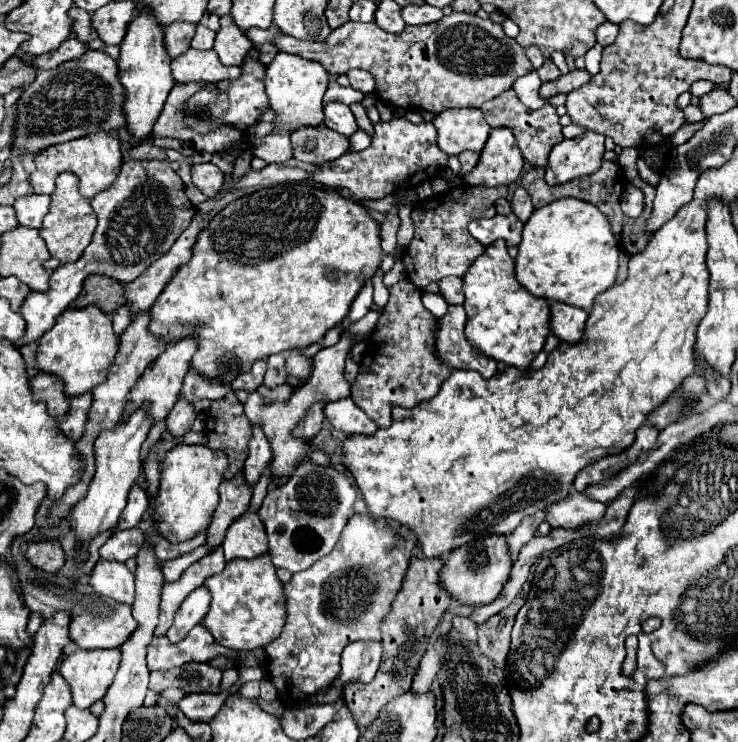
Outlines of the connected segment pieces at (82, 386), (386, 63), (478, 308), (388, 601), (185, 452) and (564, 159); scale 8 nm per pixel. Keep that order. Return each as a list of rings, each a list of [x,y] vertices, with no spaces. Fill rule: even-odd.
[[[83,307],[83,309],[67,309],[61,319],[51,327],[41,339],[37,349],[37,367],[45,373],[55,373],[65,381],[65,391],[69,397],[93,391],[95,385],[107,379],[107,371],[113,367],[119,351],[119,335],[113,331],[113,321],[99,311],[99,307]]]
[[[455,11],[455,13],[451,13],[451,15],[445,15],[439,23],[429,23],[429,25],[419,25],[419,27],[405,27],[405,31],[403,31],[403,33],[397,33],[397,35],[383,31],[383,29],[381,29],[379,25],[375,25],[373,21],[371,21],[371,23],[347,21],[347,23],[343,23],[341,27],[333,29],[333,31],[329,33],[329,37],[327,37],[323,43],[319,43],[319,41],[299,41],[299,39],[295,39],[295,37],[281,35],[281,37],[275,41],[275,45],[277,45],[281,51],[285,51],[285,53],[295,53],[295,55],[301,55],[301,57],[305,57],[305,59],[319,61],[319,63],[321,63],[323,67],[327,67],[327,71],[333,73],[333,75],[343,75],[343,73],[347,73],[349,69],[355,69],[355,67],[357,67],[357,69],[365,69],[365,71],[369,71],[369,73],[375,77],[375,97],[377,97],[377,99],[389,103],[391,107],[399,107],[399,109],[417,109],[417,111],[421,109],[421,111],[429,111],[429,113],[441,113],[443,109],[451,109],[451,107],[481,107],[485,101],[491,101],[491,99],[499,97],[503,91],[511,89],[513,83],[515,83],[519,77],[523,77],[523,75],[527,75],[527,73],[533,71],[533,65],[531,65],[531,61],[529,61],[525,49],[523,49],[515,39],[507,37],[505,31],[503,31],[503,27],[501,27],[499,23],[495,23],[495,21],[491,21],[491,19],[481,19],[481,17],[477,17],[475,13],[459,13],[459,11]]]
[[[503,239],[495,241],[485,249],[485,253],[467,269],[463,277],[467,327],[465,335],[473,347],[479,347],[483,355],[513,365],[521,371],[531,367],[531,361],[543,349],[547,335],[551,333],[551,309],[547,299],[531,295],[515,279],[515,261],[507,253],[507,243]]]
[[[355,513],[349,519],[347,527],[343,529],[339,543],[335,545],[335,551],[331,551],[327,559],[319,559],[315,567],[295,573],[293,579],[285,585],[287,623],[281,635],[265,647],[269,661],[271,661],[269,679],[277,687],[279,699],[285,705],[295,703],[295,699],[299,703],[307,695],[315,695],[323,687],[331,685],[333,679],[339,675],[339,659],[341,659],[341,651],[345,649],[345,645],[359,641],[359,639],[361,641],[381,641],[379,625],[385,619],[385,615],[391,611],[393,599],[399,593],[403,575],[407,571],[405,545],[407,541],[401,535],[397,535],[397,531],[385,521],[373,519],[371,515]]]
[[[179,443],[167,451],[161,463],[161,485],[157,493],[157,515],[159,533],[171,543],[183,543],[205,531],[213,519],[219,503],[219,485],[229,459],[223,451],[215,451],[207,445],[185,445]]]
[[[587,131],[575,139],[563,139],[551,149],[549,163],[545,169],[545,181],[549,185],[567,183],[575,177],[591,175],[599,171],[603,163],[605,137],[601,133]]]

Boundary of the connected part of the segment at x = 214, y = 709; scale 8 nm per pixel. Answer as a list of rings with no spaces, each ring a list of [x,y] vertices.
[[[189,693],[179,701],[179,709],[193,723],[211,723],[211,719],[219,713],[225,703],[225,695],[221,693]]]

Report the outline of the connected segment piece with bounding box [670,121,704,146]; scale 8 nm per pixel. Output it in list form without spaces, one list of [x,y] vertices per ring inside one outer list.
[[[704,121],[684,124],[670,139],[672,146],[679,146],[687,142],[704,124]]]

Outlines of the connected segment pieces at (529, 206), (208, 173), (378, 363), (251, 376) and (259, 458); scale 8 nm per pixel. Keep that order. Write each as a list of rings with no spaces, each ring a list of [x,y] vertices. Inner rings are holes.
[[[519,187],[513,195],[513,201],[511,201],[511,207],[513,207],[513,213],[521,219],[521,221],[527,221],[533,213],[533,203],[531,203],[531,197],[527,195],[527,191],[523,187]]]
[[[213,163],[191,165],[191,177],[193,177],[193,185],[207,197],[215,197],[225,181],[221,169],[217,169]]]
[[[407,279],[389,289],[389,301],[377,321],[375,331],[367,339],[367,351],[359,363],[359,375],[351,385],[351,399],[381,427],[393,423],[391,409],[395,405],[415,407],[431,399],[443,379],[451,375],[451,367],[439,363],[435,355],[435,331],[439,319],[433,317],[421,303],[421,291]]]
[[[259,359],[253,363],[253,369],[247,371],[247,373],[239,373],[231,387],[233,389],[247,389],[247,391],[255,391],[261,383],[263,383],[263,375],[267,371],[267,361],[265,359]]]
[[[253,427],[253,439],[249,443],[249,457],[245,461],[245,483],[249,487],[255,487],[255,483],[261,479],[267,463],[271,461],[271,447],[267,437],[263,435],[263,431],[259,427]]]

